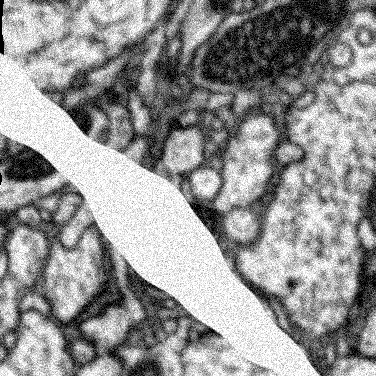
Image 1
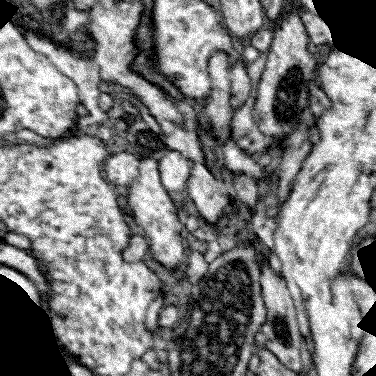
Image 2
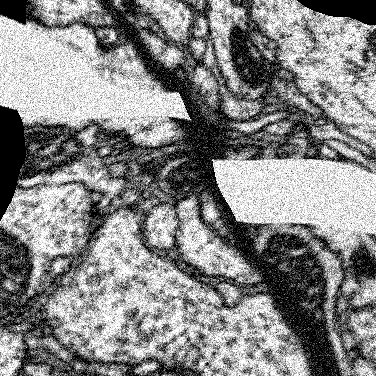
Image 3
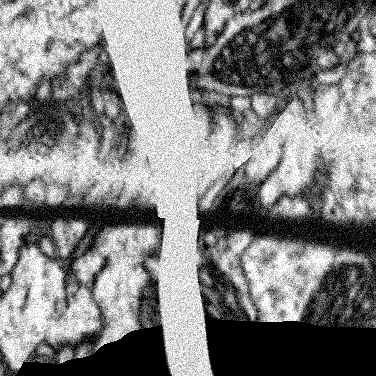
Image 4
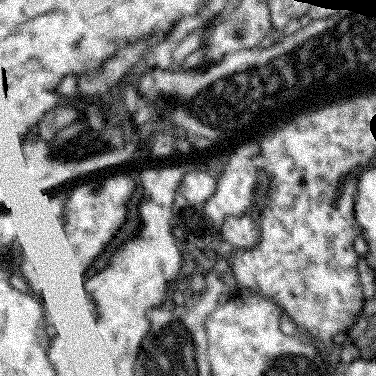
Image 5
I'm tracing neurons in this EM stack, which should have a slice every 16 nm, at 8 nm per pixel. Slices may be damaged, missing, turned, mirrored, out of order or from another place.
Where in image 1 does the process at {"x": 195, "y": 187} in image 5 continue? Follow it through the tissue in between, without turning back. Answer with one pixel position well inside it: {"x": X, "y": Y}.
{"x": 205, "y": 181}

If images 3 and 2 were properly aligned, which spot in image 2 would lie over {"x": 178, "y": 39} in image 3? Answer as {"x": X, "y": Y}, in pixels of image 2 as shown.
{"x": 234, "y": 32}

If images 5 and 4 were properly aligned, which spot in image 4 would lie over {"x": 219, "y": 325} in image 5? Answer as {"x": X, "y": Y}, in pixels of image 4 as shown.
{"x": 258, "y": 260}

